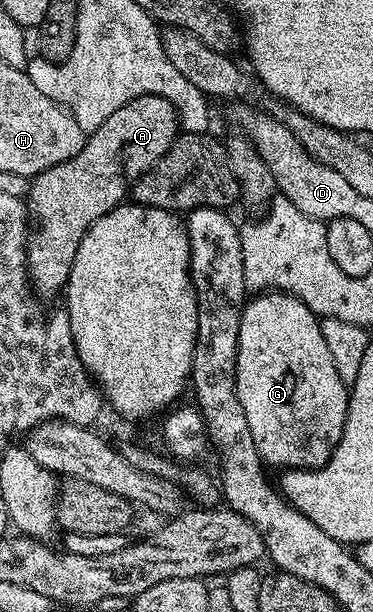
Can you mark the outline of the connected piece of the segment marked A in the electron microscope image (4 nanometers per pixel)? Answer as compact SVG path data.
M134 97L134 101L122 105L122 109L110 113L100 128L85 138L84 148L70 157L70 161L62 161L34 176L31 180L32 188L26 194L26 202L28 214L34 220L34 230L28 240L28 277L37 296L56 295L59 291L61 294L67 288L68 274L74 265L74 253L78 253L78 245L82 237L86 237L90 225L94 225L98 217L110 213L129 198L132 184L154 165L154 161L158 161L158 157L162 157L162 153L166 153L166 149L170 149L180 130L180 118L166 97Z

